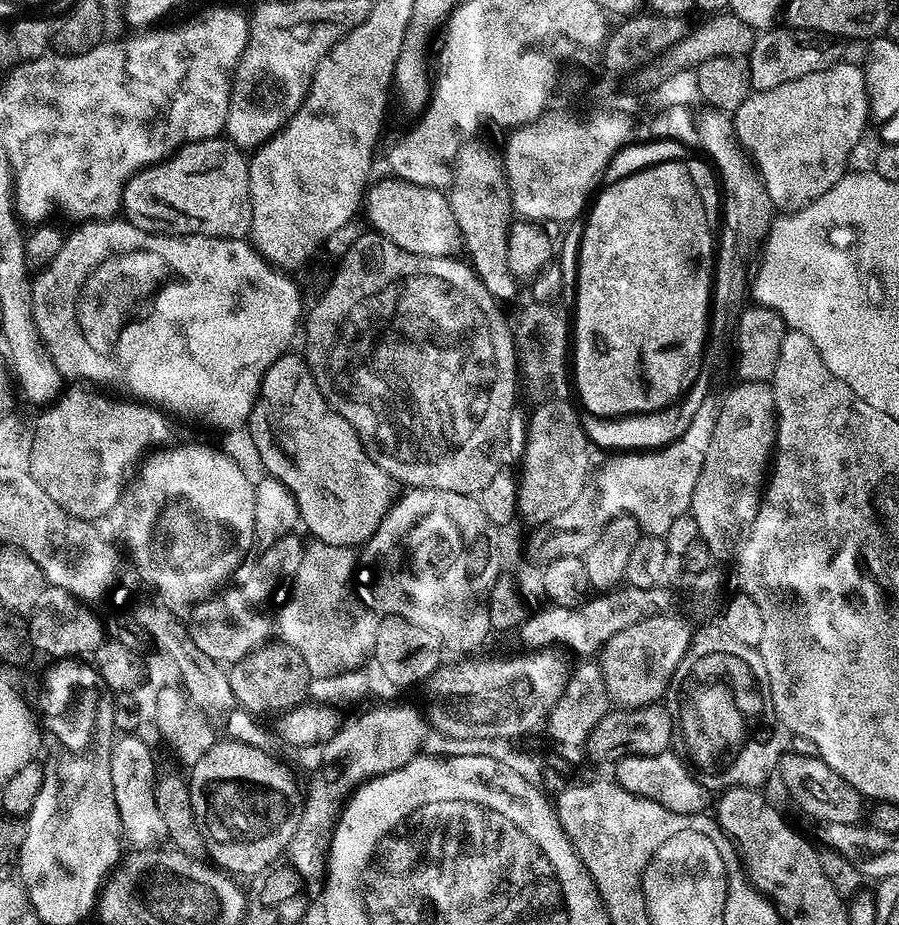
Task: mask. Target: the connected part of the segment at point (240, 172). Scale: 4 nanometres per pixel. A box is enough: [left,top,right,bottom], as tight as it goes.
[123,135,252,240]

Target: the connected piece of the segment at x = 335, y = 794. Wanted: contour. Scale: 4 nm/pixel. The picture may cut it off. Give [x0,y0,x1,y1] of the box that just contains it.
[298,704,429,856]

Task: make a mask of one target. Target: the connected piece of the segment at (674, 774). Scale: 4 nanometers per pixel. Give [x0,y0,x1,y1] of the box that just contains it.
[615,750,710,816]

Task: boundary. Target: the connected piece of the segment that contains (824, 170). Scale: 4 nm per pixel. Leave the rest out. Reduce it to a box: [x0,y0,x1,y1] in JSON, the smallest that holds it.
[734,62,870,210]

